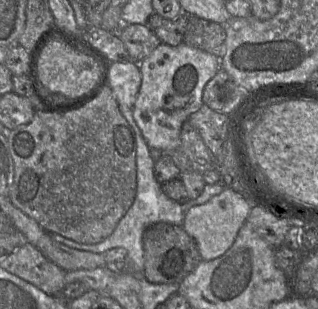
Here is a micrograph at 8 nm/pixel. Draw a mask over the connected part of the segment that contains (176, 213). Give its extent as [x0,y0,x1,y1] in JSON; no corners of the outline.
[49,105,186,275]

